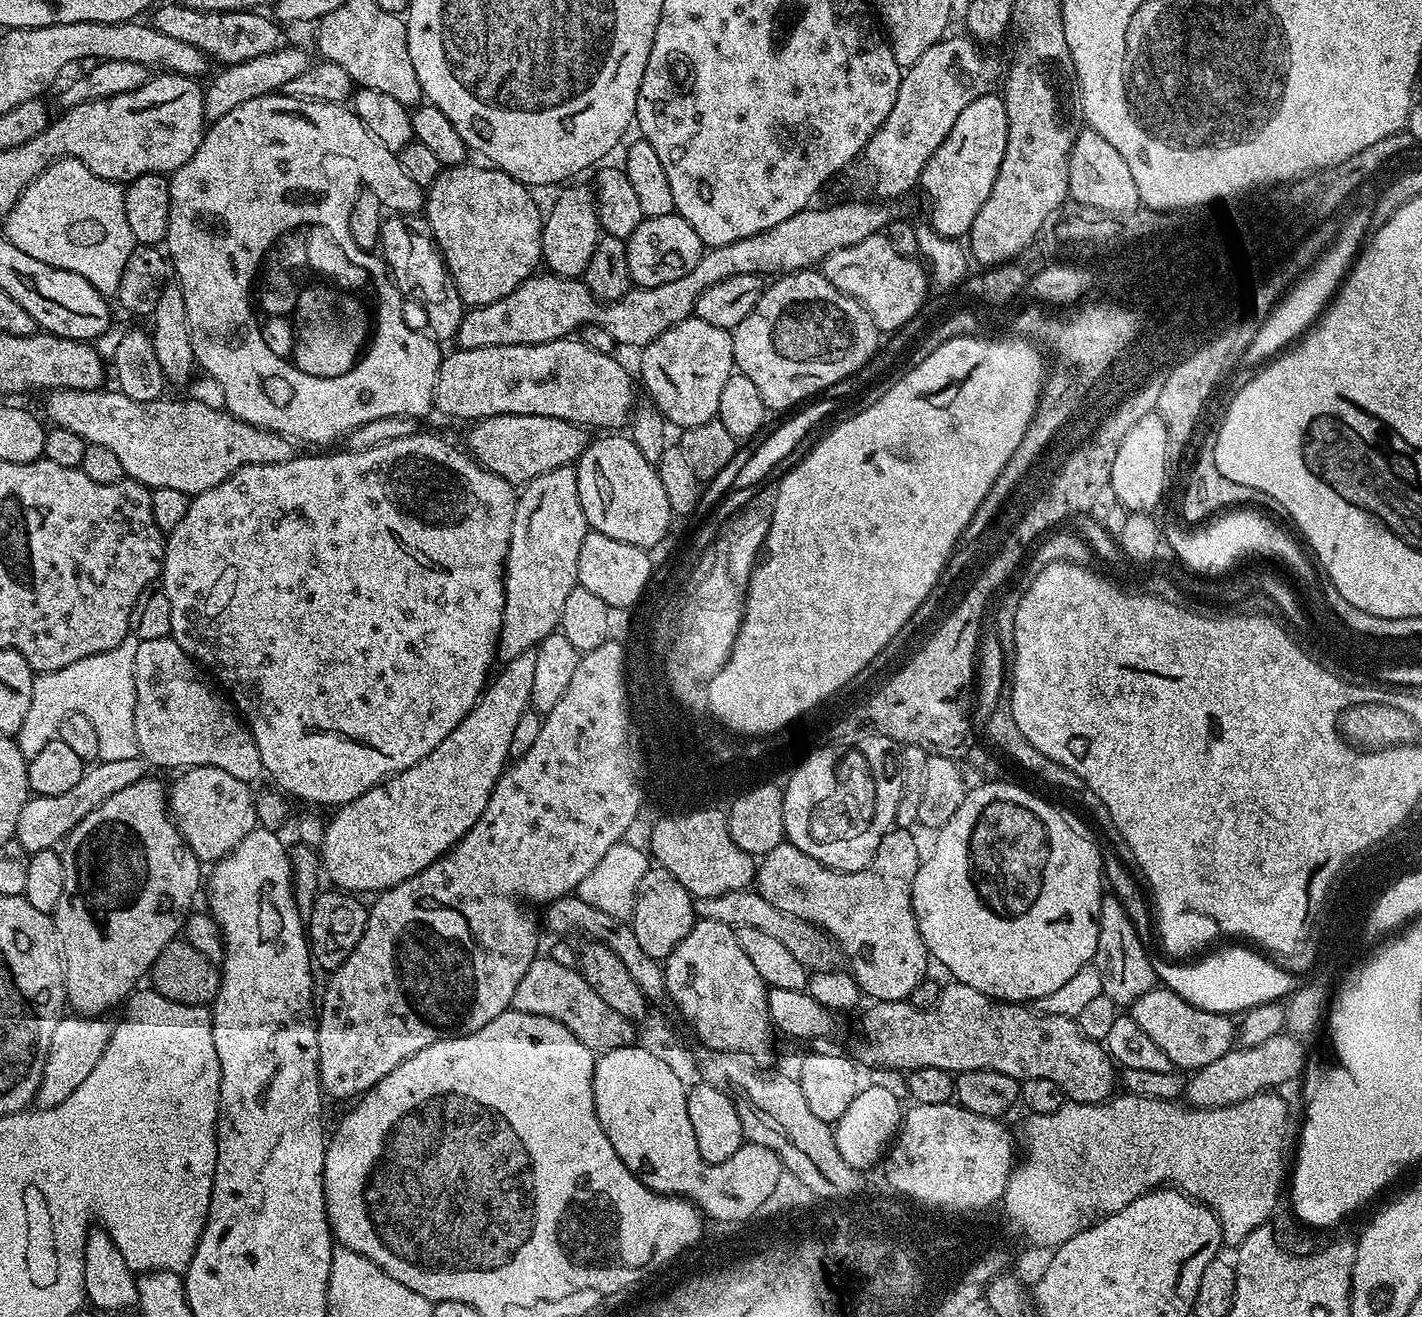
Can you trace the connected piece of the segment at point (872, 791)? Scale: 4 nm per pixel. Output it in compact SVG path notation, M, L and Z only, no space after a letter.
M862 746L858 750L849 750L844 747L844 756L838 754L834 758L834 776L832 776L832 788L830 792L818 800L814 806L836 806L830 812L808 812L806 822L810 832L806 834L806 838L816 838L818 832L826 830L836 818L842 818L844 826L846 826L846 834L844 840L850 838L858 838L864 832L868 832L872 828L874 822L874 814L876 814L876 802L878 802L878 774L872 766L872 748Z

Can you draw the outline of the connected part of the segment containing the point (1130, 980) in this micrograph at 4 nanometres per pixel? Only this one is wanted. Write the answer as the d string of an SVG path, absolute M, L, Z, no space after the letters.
M1114 894L1100 897L1100 917L1098 918L1098 950L1094 961L1102 978L1102 993L1110 997L1118 1006L1130 1006L1142 994L1157 987L1158 979L1153 957L1148 957L1144 949L1145 941L1135 932L1122 902Z

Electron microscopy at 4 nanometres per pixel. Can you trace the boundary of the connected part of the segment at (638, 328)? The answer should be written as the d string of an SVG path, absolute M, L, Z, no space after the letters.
M848 200L845 204L832 204L829 208L809 206L804 211L794 214L794 218L786 218L786 222L778 222L770 230L762 234L754 234L750 238L742 238L738 242L730 242L726 246L708 248L704 256L690 270L690 274L682 274L682 278L674 278L674 282L666 282L662 286L653 288L631 287L622 298L607 302L594 298L594 294L584 284L583 279L555 274L533 274L526 278L513 292L506 294L506 298L498 298L498 302L483 304L481 308L469 307L464 313L462 322L458 326L454 337L460 348L481 348L482 346L522 346L523 344L545 344L571 337L579 333L585 324L600 324L604 328L612 329L612 336L617 345L642 350L654 338L658 338L670 326L678 326L678 322L687 320L696 311L696 303L702 294L714 282L722 282L726 278L734 278L734 274L787 274L811 269L819 265L834 250L842 250L846 246L854 246L854 242L862 242L862 238L870 238L884 230L894 219L892 204L881 203L881 208L875 208L864 200Z

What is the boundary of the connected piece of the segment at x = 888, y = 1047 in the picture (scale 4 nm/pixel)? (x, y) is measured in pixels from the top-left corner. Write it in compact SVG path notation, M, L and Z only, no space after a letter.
M955 982L945 983L938 1002L927 1010L914 1007L908 1000L878 1000L867 1006L869 1008L863 1009L864 1017L860 1020L860 1032L864 1035L858 1055L861 1065L894 1068L903 1074L922 1066L938 1066L938 1070L953 1074L994 1070L998 1074L1010 1074L1010 1078L1021 1082L1030 1078L1050 1078L1050 1082L1058 1082L1069 1101L1077 1104L1102 1104L1117 1091L1118 1068L1108 1055L1107 1047L1101 1041L1086 1038L1073 1017L1050 1016L1039 1010L1027 1012L1023 1003L993 1000L974 990L974 986Z

